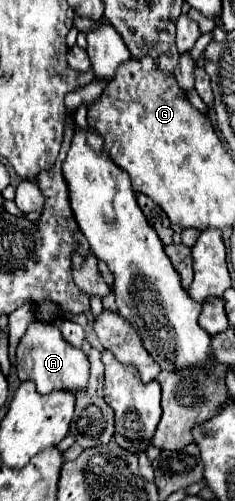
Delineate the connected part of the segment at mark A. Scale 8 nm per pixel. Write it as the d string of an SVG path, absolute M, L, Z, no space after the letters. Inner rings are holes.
M32 321L28 325L28 331L20 339L16 359L18 359L18 365L16 365L18 379L20 381L32 381L36 385L36 391L42 395L52 393L52 391L80 393L88 387L88 377L90 377L88 357L80 349L70 347L62 339L62 333L50 323Z

